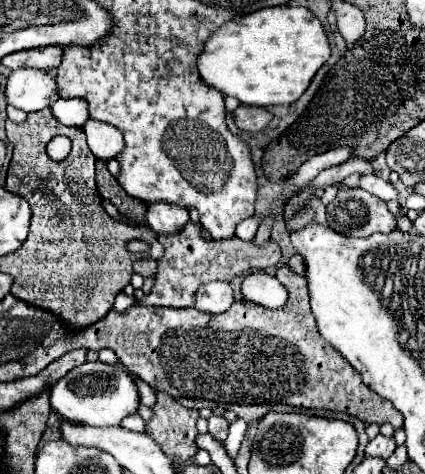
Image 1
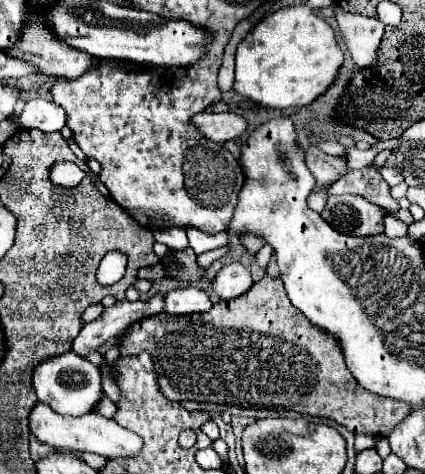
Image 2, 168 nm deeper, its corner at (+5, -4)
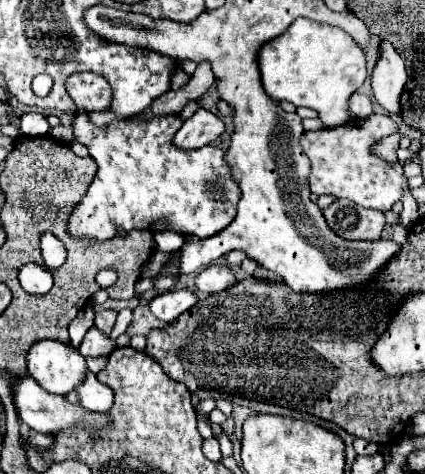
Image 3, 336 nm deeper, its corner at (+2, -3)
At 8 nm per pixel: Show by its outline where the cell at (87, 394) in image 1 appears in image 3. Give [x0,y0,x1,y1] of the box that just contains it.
[28,340,88,396]

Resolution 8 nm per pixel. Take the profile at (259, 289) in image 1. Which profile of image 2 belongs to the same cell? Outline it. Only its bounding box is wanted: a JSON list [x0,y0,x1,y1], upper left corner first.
[213,263,253,299]

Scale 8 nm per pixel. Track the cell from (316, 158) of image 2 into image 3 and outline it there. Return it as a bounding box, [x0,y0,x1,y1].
[300,114,406,212]

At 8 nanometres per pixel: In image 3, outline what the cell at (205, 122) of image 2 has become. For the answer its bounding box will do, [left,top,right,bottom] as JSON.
[174,110,224,148]

